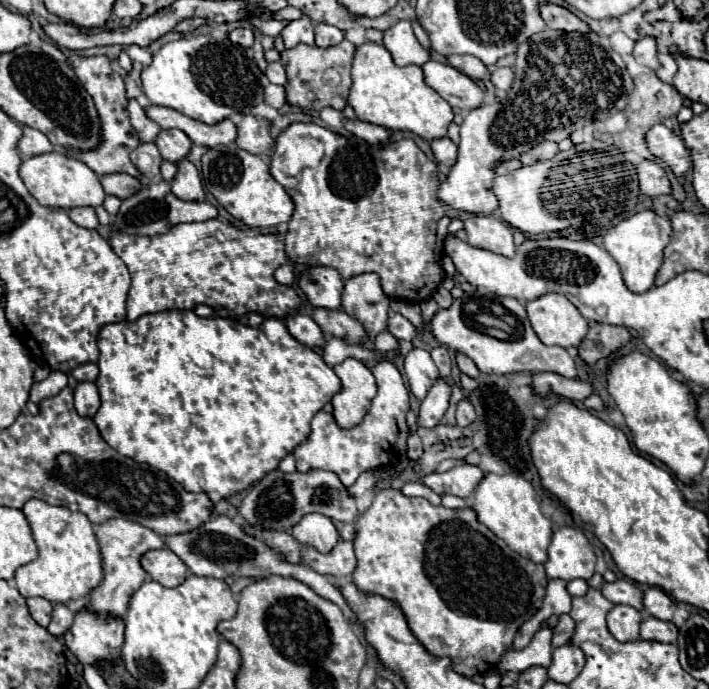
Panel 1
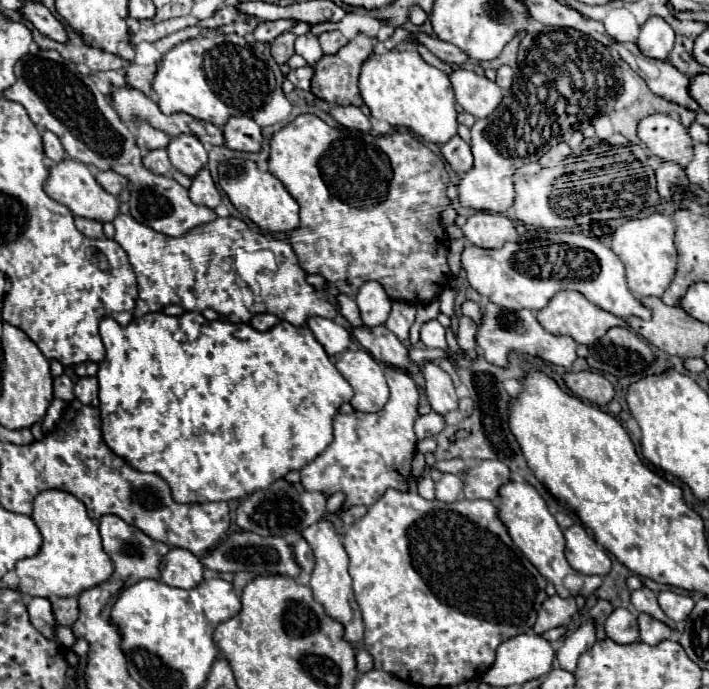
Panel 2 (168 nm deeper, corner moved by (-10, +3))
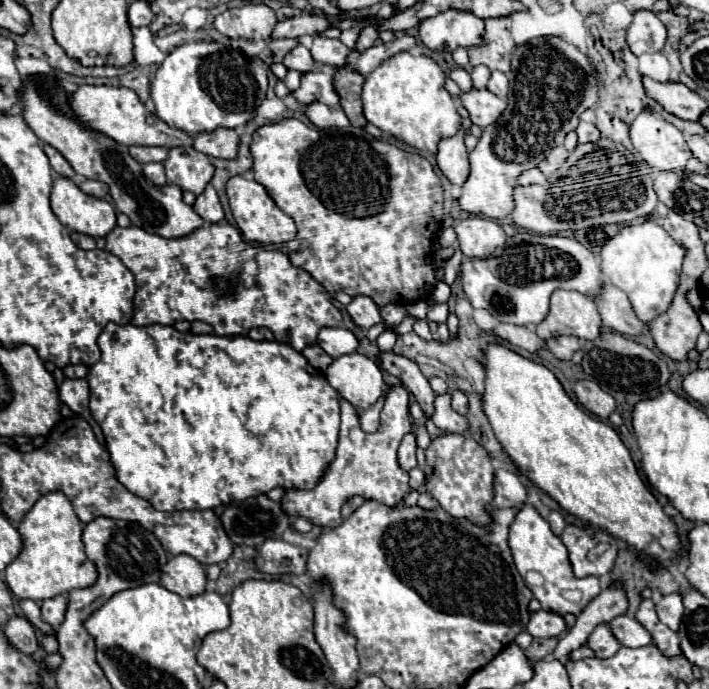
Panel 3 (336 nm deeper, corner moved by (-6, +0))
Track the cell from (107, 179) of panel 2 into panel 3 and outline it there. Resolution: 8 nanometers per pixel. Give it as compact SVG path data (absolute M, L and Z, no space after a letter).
M82 180L78 184L78 188L88 194L88 196L94 196L94 198L104 198L108 194L108 186L104 182L96 182L96 180Z

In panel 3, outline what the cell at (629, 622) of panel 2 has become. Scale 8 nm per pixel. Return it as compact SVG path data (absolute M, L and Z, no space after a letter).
M602 624L602 626L596 626L594 632L588 636L588 642L586 642L588 648L594 650L594 656L596 658L610 658L618 652L620 644L618 640L614 638L614 634L610 634L610 626L608 624Z

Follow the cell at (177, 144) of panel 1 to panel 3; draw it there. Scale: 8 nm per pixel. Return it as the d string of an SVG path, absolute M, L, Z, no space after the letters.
M172 148L168 152L168 160L164 162L166 178L170 184L180 186L182 190L190 190L196 196L204 192L206 184L214 176L214 166L210 158L202 152L190 148Z

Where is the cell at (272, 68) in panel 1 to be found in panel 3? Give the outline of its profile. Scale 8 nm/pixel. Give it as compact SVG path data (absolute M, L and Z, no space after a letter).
M315 63L314 70L302 74L300 88L294 92L294 98L302 104L322 102L332 108L340 106L338 92L334 88L334 70L327 64Z

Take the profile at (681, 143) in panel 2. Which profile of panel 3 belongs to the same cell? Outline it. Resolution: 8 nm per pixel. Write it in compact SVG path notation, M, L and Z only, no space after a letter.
M646 110L632 122L630 138L640 158L658 170L680 172L692 158L682 132Z

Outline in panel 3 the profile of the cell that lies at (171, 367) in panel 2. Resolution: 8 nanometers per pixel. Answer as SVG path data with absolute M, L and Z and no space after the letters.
M108 324L104 332L98 336L98 348L102 352L100 362L96 362L86 380L90 386L90 414L96 424L102 428L106 438L106 448L116 468L118 480L136 496L148 500L156 510L174 512L174 510L206 510L228 506L234 502L242 502L246 498L266 494L272 488L296 488L296 490L312 490L328 470L328 464L334 460L336 444L338 444L338 426L340 426L340 404L338 392L326 382L324 374L308 364L308 360L290 350L286 344L278 342L254 342L246 336L194 336L180 334L172 326L150 326L140 328L134 324L118 326Z

